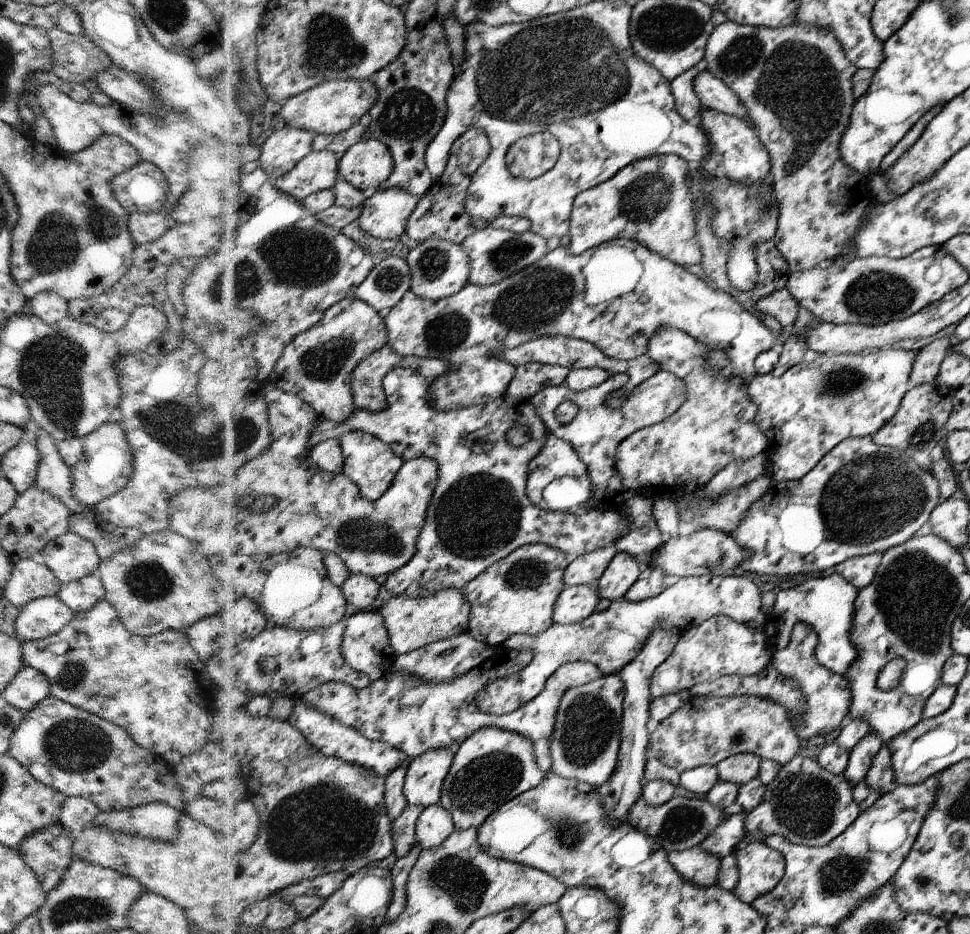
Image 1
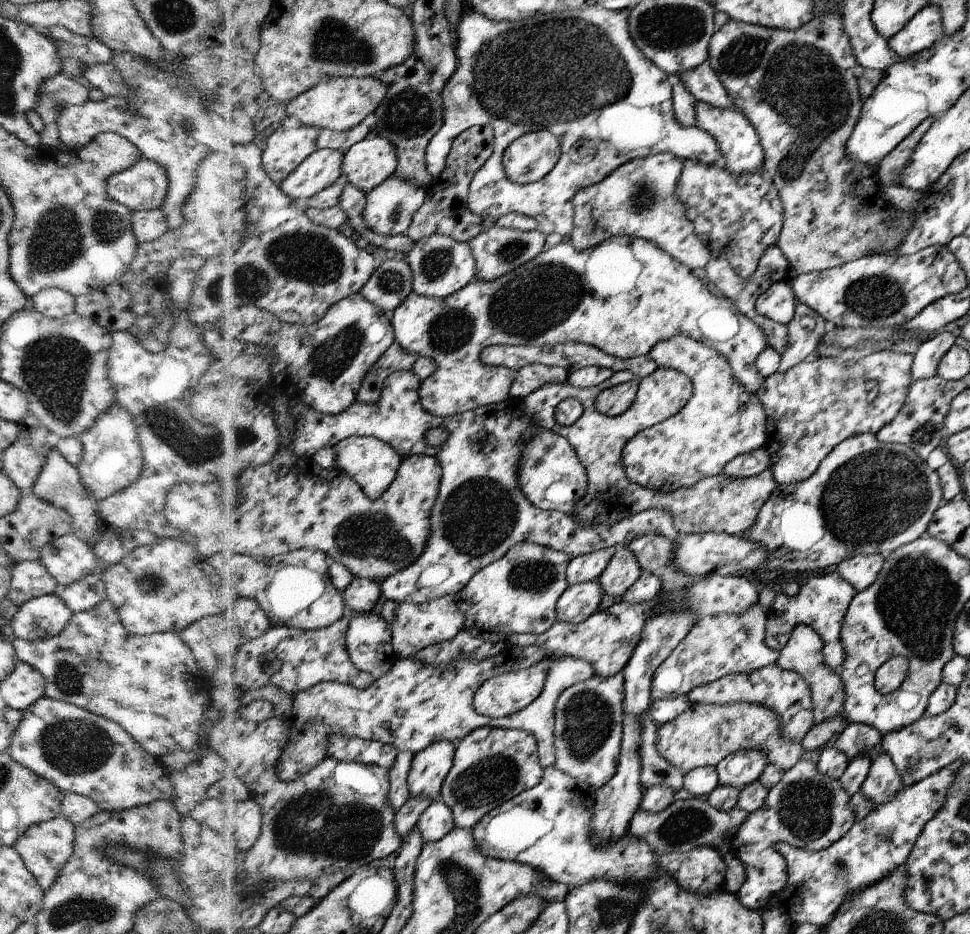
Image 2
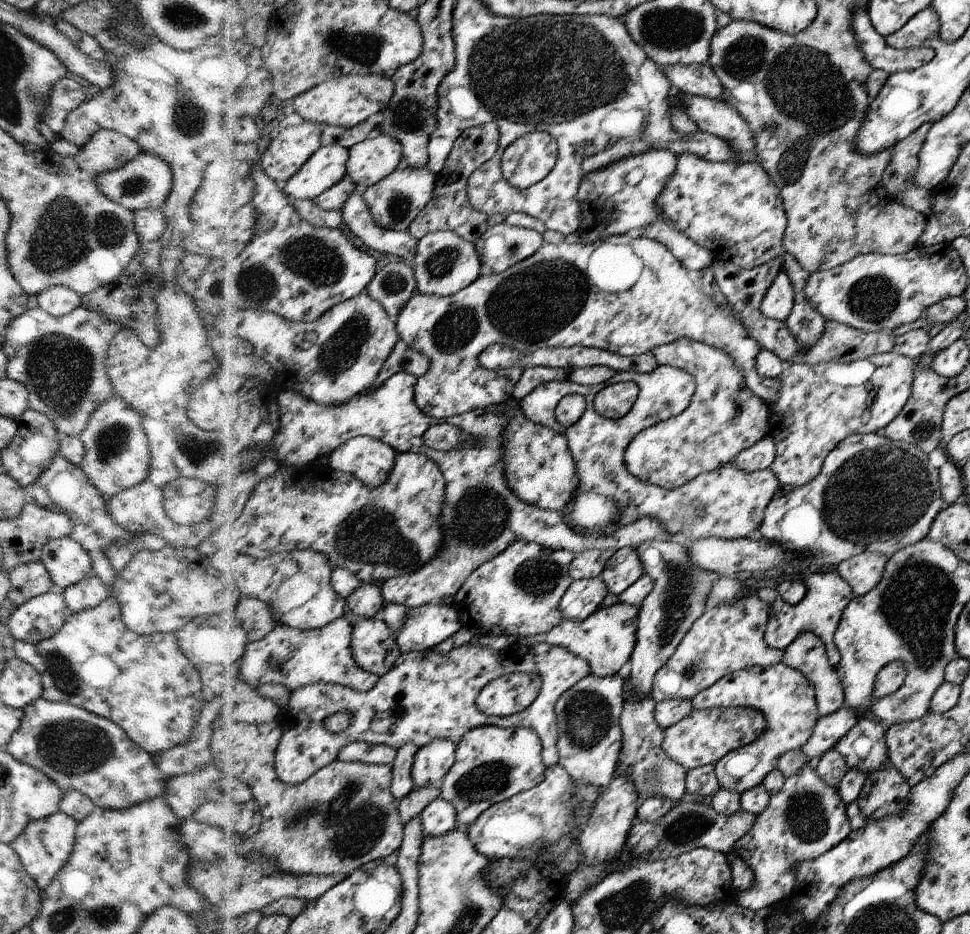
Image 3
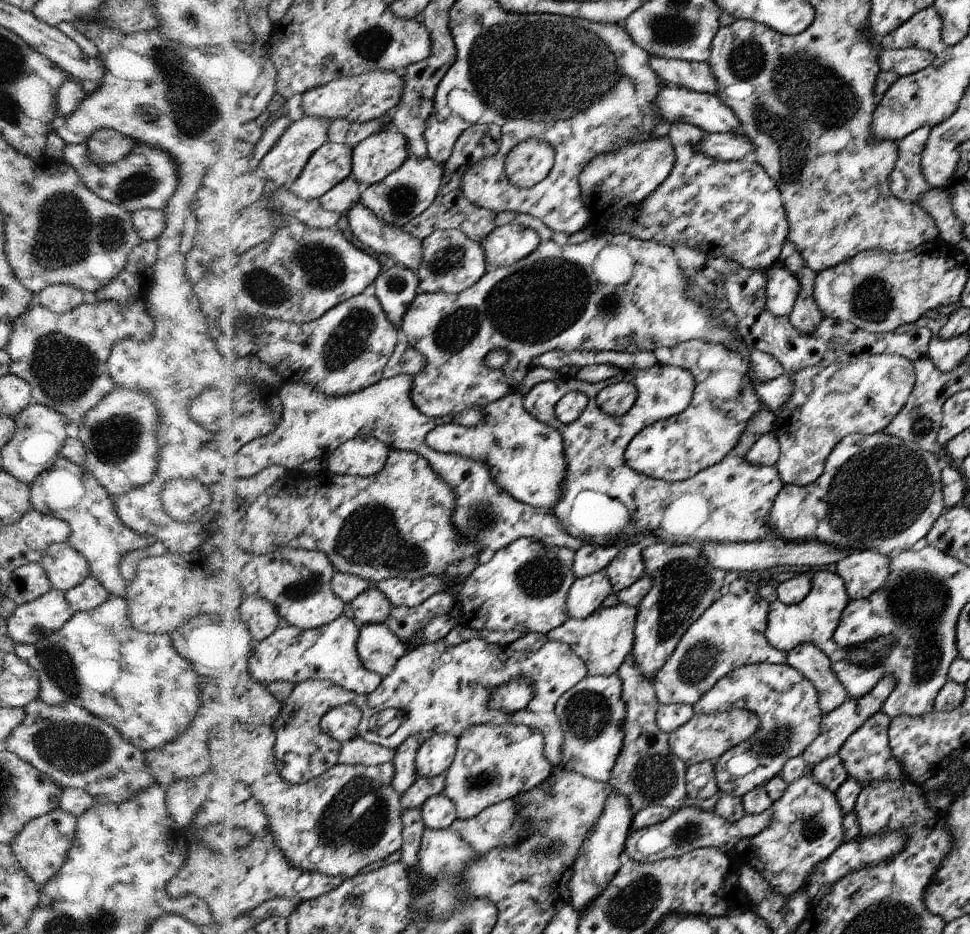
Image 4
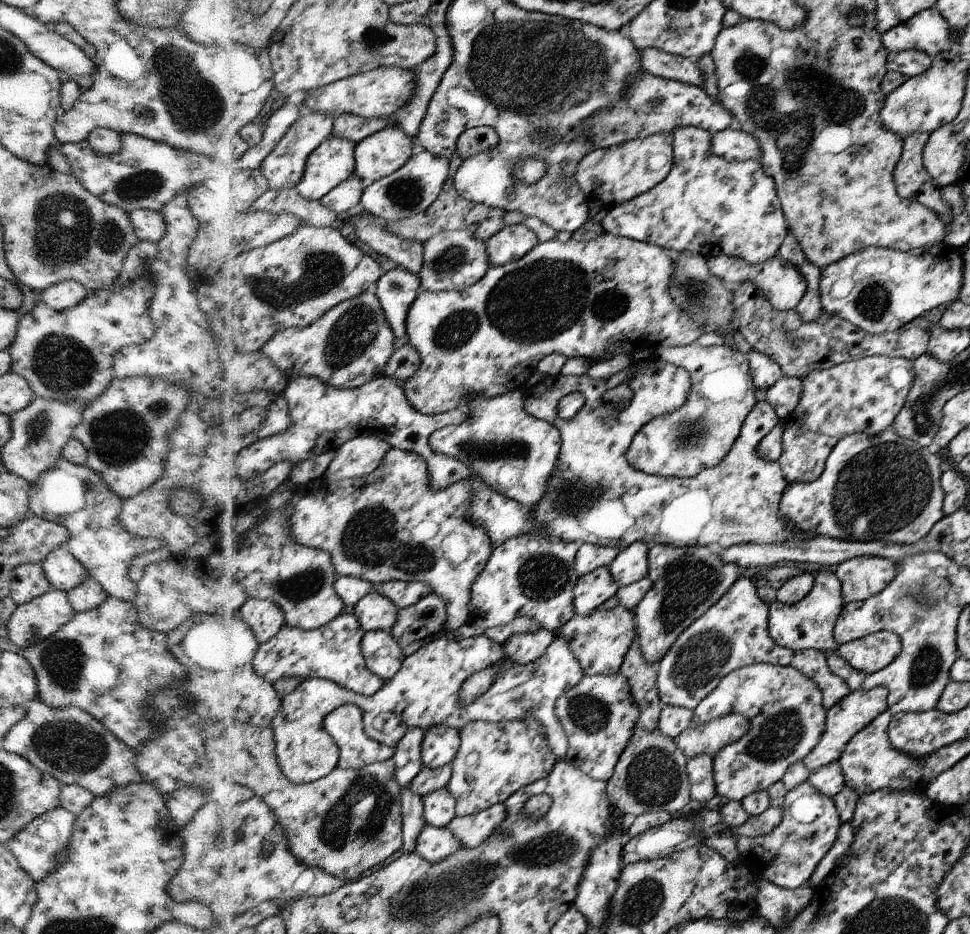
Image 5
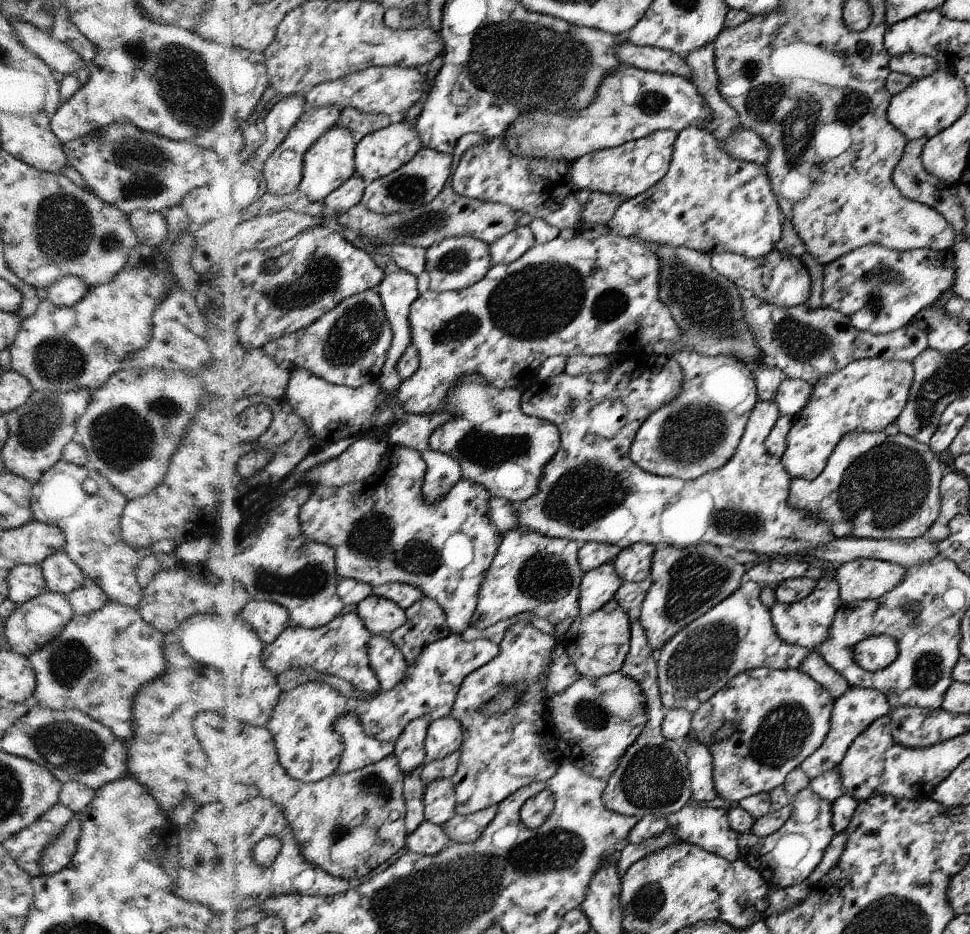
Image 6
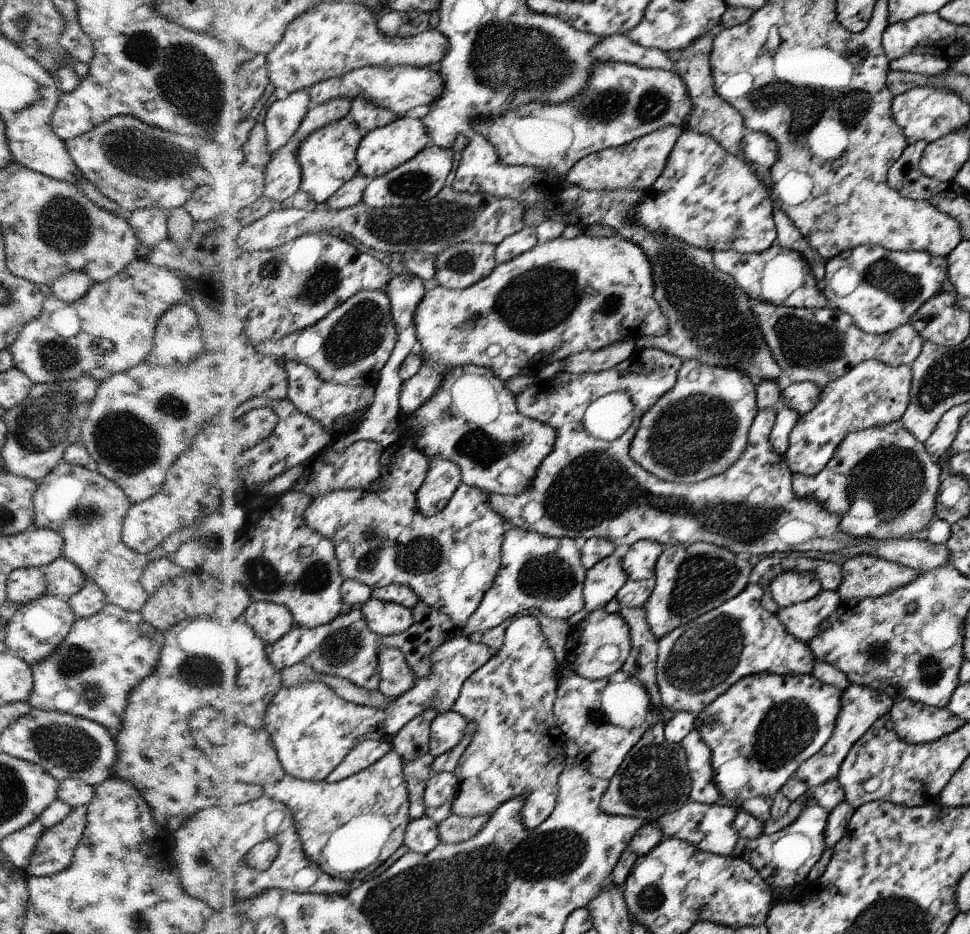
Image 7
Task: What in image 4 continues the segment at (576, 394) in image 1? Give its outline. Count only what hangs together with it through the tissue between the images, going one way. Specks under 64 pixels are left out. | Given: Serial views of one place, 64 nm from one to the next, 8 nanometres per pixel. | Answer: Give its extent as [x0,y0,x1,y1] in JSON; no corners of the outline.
[523,363,785,546]

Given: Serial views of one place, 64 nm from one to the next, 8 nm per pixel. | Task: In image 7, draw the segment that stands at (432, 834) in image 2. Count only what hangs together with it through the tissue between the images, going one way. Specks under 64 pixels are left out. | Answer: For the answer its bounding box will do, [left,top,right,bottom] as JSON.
[425,772,459,824]

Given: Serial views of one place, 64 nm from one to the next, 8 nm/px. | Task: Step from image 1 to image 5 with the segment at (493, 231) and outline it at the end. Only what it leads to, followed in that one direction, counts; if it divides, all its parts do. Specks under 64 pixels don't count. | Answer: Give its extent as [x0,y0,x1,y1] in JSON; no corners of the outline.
[485,225,539,267]

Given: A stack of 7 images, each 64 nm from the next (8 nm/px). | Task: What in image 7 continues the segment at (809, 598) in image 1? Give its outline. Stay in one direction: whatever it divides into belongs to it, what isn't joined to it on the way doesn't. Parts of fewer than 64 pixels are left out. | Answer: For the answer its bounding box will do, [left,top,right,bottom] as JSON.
[775,590,842,645]

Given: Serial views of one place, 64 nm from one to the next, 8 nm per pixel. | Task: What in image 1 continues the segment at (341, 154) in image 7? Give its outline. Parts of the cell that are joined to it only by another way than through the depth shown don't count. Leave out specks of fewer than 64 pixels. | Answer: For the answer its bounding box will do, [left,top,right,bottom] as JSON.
[275,150,341,201]

